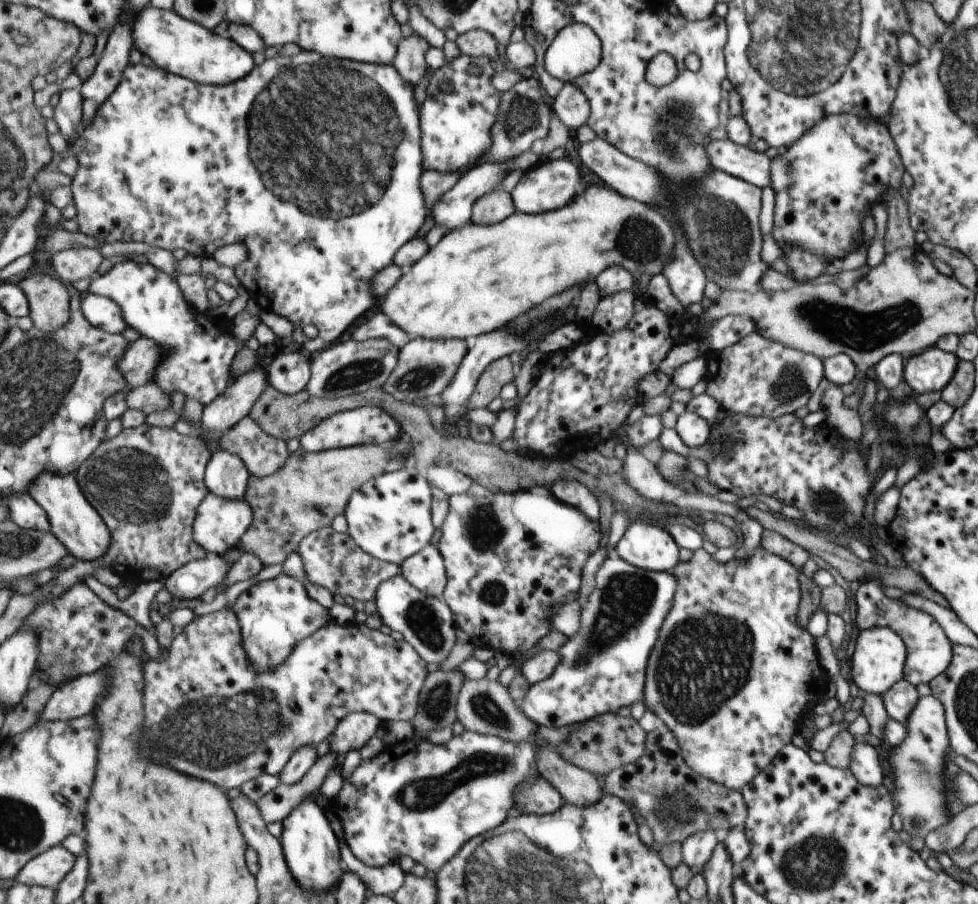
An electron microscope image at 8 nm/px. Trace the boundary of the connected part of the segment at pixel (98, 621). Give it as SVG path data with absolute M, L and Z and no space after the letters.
M77 583L60 597L39 603L34 612L24 620L22 628L36 631L40 637L40 653L34 682L49 683L54 689L76 679L81 674L91 674L91 672L105 669L113 660L126 651L125 647L130 644L129 640L133 636L139 636L143 640L145 650L151 659L162 661L165 657L168 657L169 652L164 650L154 631L154 627L139 624L120 608L109 606L85 583Z

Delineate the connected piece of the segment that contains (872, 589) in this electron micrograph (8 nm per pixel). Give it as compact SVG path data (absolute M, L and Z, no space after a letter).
M863 580L855 594L855 622L857 628L871 629L891 627L904 641L907 648L907 661L904 665L904 679L914 687L928 684L948 668L952 660L952 644L941 627L924 612L905 606L899 599L885 596L883 584L878 580Z

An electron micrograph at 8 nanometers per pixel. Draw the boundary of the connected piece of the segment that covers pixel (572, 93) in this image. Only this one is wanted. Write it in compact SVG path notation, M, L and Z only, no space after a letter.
M571 82L562 85L550 105L553 107L553 115L559 118L568 129L579 129L590 116L588 99Z

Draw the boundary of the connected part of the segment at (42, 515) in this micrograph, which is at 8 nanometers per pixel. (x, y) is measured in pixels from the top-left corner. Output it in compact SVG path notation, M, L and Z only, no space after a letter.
M17 493L10 500L12 518L18 526L51 532L48 512L29 493Z

